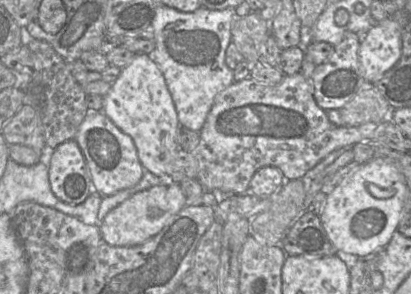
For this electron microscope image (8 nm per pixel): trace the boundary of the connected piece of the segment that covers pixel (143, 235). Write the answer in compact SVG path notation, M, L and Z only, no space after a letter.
M167 182L153 186L147 190L139 191L107 213L99 228L102 239L104 242L112 246L129 247L141 245L157 235L164 228L170 218L185 206L186 196L177 183Z

